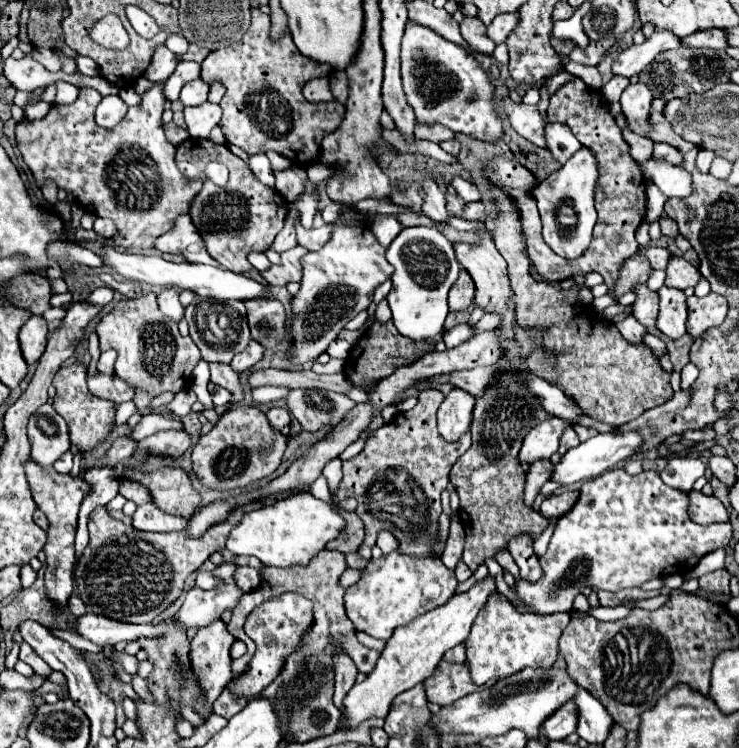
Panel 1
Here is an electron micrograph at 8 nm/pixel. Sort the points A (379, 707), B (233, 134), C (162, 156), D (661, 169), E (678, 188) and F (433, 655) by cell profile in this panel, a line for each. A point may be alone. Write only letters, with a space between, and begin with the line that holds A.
A F
B
C
D E

